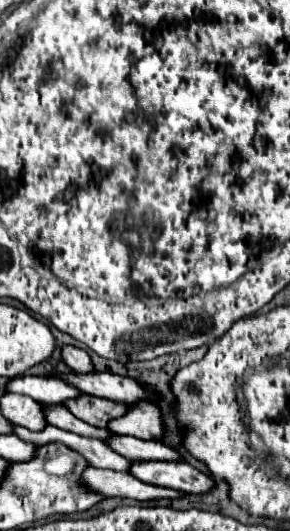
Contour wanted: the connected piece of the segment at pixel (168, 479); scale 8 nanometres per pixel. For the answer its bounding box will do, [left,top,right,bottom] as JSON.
[130,461,214,493]

